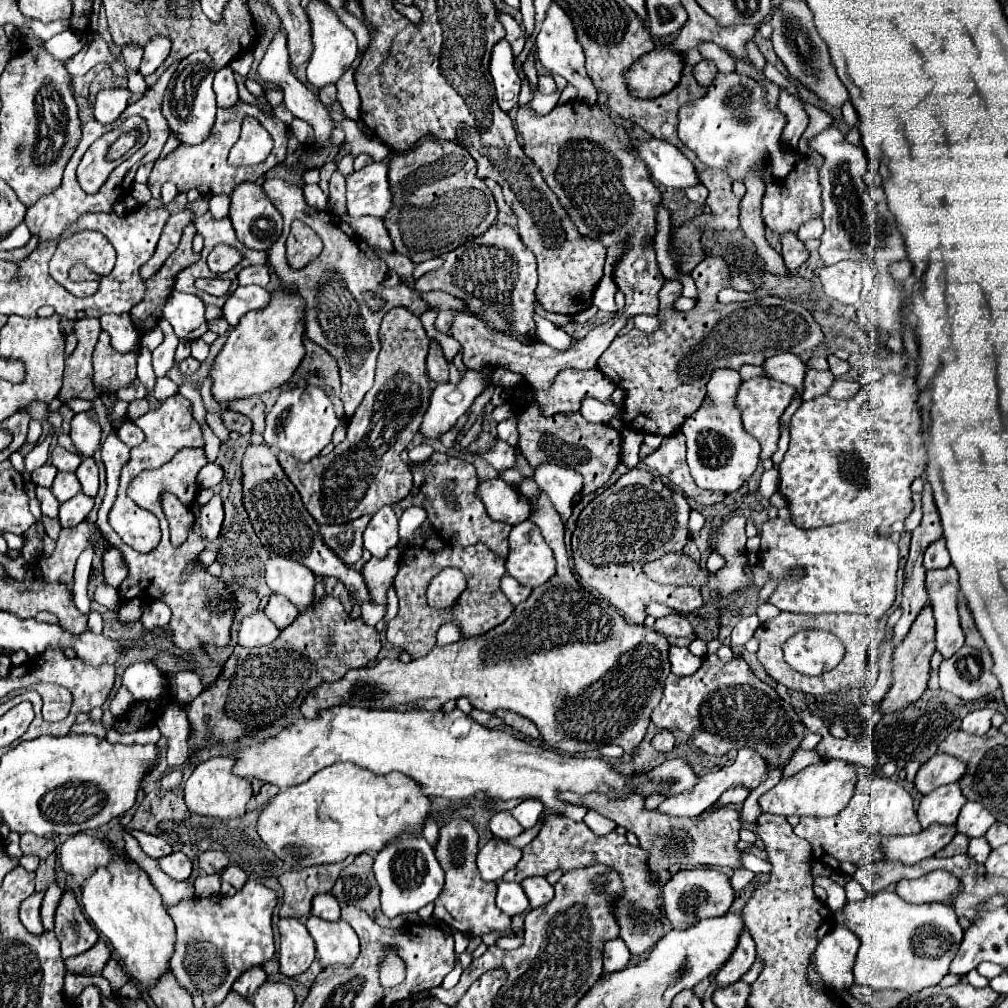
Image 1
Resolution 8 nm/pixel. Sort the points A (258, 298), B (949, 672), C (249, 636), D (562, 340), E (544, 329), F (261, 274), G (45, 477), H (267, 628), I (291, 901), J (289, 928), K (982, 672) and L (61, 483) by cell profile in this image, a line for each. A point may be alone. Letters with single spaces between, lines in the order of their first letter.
A
B K
C H
D E
F
G
I
J
L

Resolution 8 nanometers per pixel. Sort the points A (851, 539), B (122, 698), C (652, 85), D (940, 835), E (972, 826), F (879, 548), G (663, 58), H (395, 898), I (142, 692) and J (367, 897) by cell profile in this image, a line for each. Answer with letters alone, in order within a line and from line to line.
A F
B
C G
D
E
H
I
J

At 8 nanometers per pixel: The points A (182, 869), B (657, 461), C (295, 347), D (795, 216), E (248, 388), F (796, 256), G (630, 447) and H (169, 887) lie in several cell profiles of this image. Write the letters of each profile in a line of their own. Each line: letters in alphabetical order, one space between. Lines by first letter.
A
B
C E
D
F
G
H

